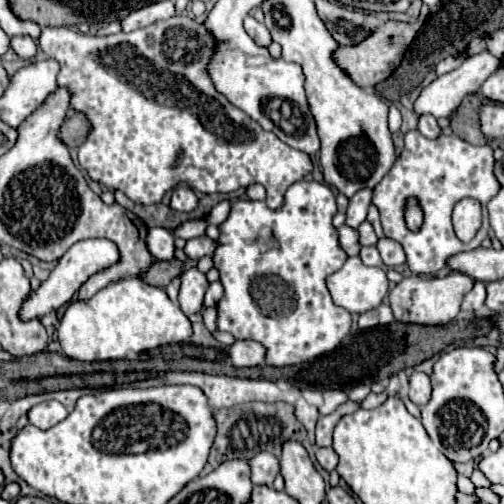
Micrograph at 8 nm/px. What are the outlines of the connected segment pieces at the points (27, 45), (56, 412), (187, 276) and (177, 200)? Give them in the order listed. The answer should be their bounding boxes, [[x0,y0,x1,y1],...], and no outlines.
[[10,36,36,60],[28,400,68,430],[178,268,208,314],[170,186,198,212]]

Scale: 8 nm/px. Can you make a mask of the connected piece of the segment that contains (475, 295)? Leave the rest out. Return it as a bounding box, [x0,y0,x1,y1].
[462,284,486,312]

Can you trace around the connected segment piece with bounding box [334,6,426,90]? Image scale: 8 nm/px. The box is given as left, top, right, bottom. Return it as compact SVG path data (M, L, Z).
M424 6L424 12L420 14L418 22L414 24L406 24L406 22L386 22L382 24L378 30L372 32L372 36L368 36L364 42L356 44L356 46L350 46L350 48L338 48L334 58L338 62L338 66L360 86L360 88L366 88L366 90L372 90L378 82L386 80L394 68L398 68L398 64L402 62L402 56L404 52L408 50L408 46L412 44L412 40L416 38L418 30L422 28L426 20L426 6Z

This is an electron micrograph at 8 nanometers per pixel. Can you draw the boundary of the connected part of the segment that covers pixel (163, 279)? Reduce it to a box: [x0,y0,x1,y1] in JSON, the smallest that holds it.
[142,258,182,286]

